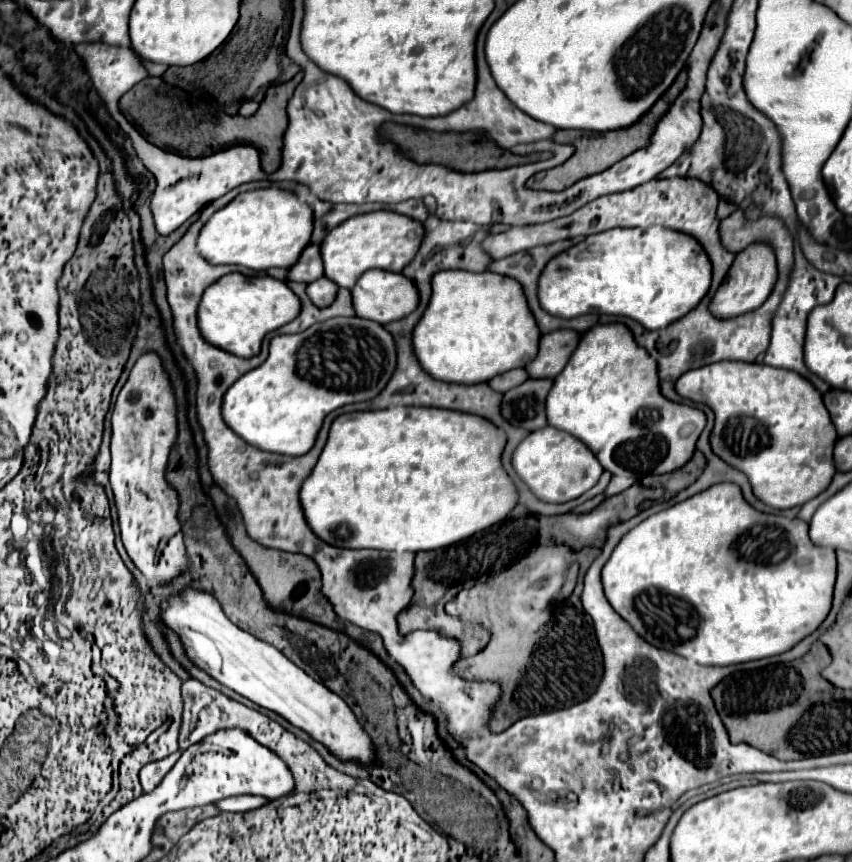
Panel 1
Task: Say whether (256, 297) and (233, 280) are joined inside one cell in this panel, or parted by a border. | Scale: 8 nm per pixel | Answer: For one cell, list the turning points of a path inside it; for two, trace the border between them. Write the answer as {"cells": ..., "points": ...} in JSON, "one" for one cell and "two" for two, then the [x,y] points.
{"cells":"one","points":[[235,300]]}

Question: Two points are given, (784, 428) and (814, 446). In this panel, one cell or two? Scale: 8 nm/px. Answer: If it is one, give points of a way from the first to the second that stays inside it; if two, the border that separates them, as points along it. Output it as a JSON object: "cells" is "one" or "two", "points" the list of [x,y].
{"cells":"one","points":[[800,439]]}

